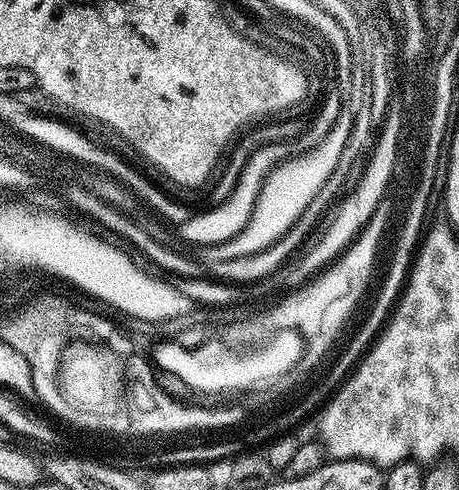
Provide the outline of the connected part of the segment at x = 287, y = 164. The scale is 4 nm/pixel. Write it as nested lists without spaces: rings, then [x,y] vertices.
[[[343,112],[342,116],[336,119],[332,131],[324,137],[324,141],[319,146],[283,160],[282,164],[270,173],[264,183],[252,213],[252,219],[248,219],[244,231],[240,231],[240,235],[219,245],[205,246],[201,250],[203,259],[207,263],[213,263],[256,255],[260,251],[264,251],[264,247],[272,247],[272,243],[276,243],[276,239],[283,237],[296,223],[296,219],[300,219],[300,215],[304,215],[304,207],[308,207],[308,203],[312,203],[312,199],[319,194],[320,187],[324,187],[324,183],[332,175],[332,171],[336,171],[336,163],[340,163],[340,155],[344,152],[344,145],[348,143],[348,135],[352,135],[353,122],[353,112]]]

